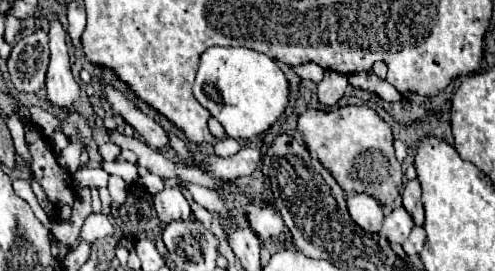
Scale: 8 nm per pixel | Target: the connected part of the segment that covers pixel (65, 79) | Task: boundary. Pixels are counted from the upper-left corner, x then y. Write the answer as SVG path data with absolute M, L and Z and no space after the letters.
M53 18L49 22L47 36L49 36L49 48L51 48L51 60L49 60L47 80L45 80L47 98L55 106L69 108L79 98L79 84L73 80L73 74L69 68L69 54L65 44L67 32L63 30L59 18Z

